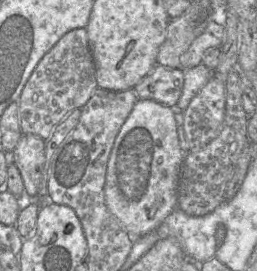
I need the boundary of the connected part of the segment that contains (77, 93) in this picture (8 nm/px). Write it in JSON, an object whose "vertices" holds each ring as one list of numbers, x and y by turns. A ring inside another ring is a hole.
{"vertices":[[77,28,64,34,38,63,20,97,19,124,23,134,48,140,56,126,73,110,81,109,98,87,87,31]]}

